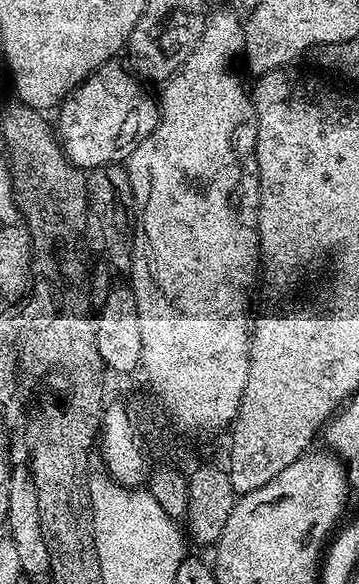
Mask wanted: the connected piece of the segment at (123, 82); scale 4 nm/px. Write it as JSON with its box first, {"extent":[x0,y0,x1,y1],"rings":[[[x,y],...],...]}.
{"extent":[57,62,159,170],"rings":[[[119,62],[101,65],[58,105],[57,139],[79,168],[92,170],[134,157],[137,146],[159,125],[158,103],[143,93],[144,85],[124,68]]]}

